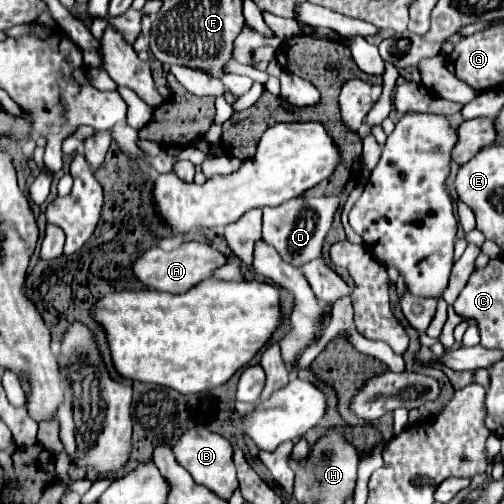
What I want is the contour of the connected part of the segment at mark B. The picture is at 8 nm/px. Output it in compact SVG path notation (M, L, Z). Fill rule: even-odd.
M186 430L174 444L174 456L178 464L182 464L192 474L196 484L210 488L214 494L228 500L236 490L238 480L236 480L236 468L232 462L232 444L224 436L214 434L210 430Z

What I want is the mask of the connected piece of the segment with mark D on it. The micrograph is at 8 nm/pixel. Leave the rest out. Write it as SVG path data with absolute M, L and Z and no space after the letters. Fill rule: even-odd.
M336 196L326 198L292 198L282 206L264 208L264 226L262 238L278 250L278 254L288 262L300 268L302 264L314 260L322 252L322 242L332 226L332 216L338 208Z

